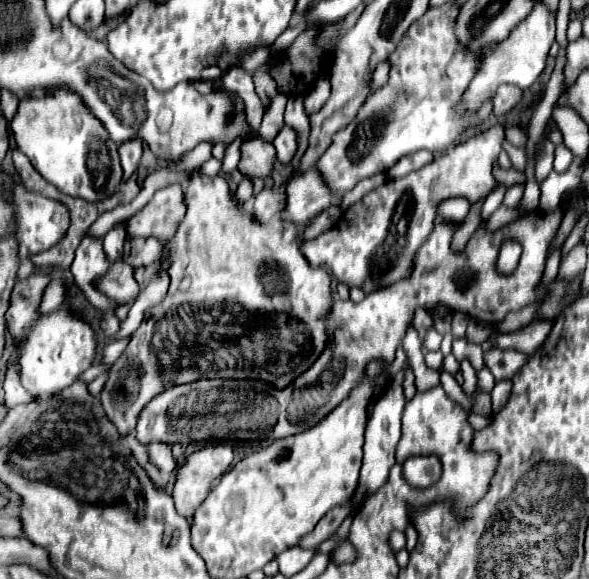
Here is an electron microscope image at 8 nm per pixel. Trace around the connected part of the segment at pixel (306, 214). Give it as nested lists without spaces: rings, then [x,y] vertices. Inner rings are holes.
[[[308,169],[288,179],[286,205],[280,213],[280,219],[294,225],[304,225],[308,219],[316,217],[320,211],[332,205],[340,205],[340,199],[332,197],[316,169]]]

